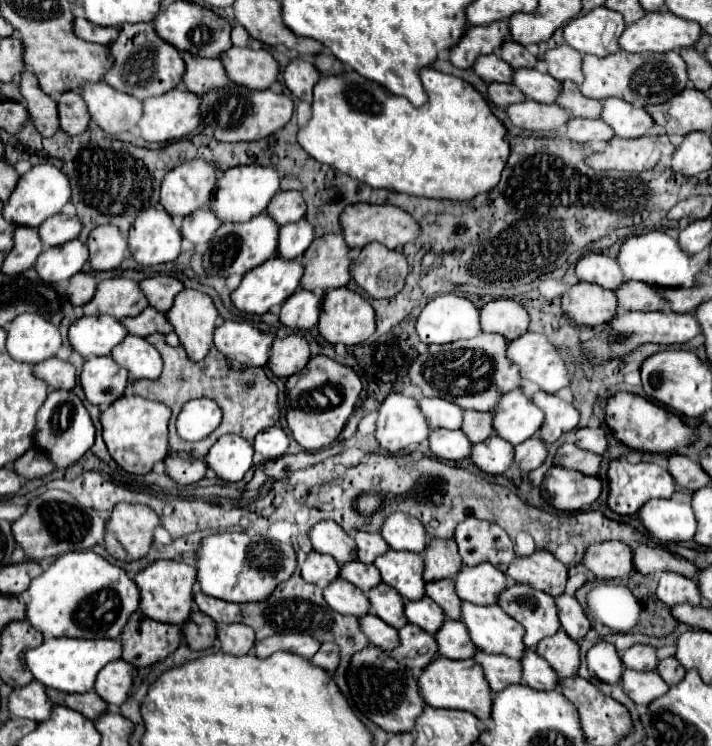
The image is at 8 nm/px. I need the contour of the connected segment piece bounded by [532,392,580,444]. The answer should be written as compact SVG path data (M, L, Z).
M536 392L532 396L532 400L536 400L536 406L540 406L546 414L544 426L540 428L540 438L544 438L544 442L552 444L562 434L566 434L578 426L580 412L570 402L564 402L556 394Z

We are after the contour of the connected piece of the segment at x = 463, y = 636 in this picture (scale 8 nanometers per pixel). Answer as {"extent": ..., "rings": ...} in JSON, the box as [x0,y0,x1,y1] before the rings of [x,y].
{"extent":[434,620,474,660],"rings":[[[444,620],[440,630],[434,634],[438,644],[438,654],[452,658],[452,660],[466,660],[472,658],[474,646],[468,638],[468,630],[458,620]]]}

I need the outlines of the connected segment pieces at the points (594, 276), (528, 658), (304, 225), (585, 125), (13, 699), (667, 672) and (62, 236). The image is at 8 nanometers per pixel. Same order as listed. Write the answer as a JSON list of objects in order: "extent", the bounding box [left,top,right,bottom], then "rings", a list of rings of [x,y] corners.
[{"extent":[576,254,626,290],"rings":[[[588,254],[580,258],[576,264],[576,274],[584,282],[606,286],[610,290],[618,290],[618,286],[626,282],[618,258],[606,254]]]},{"extent":[522,650,558,690],"rings":[[[526,650],[522,656],[522,682],[534,690],[554,690],[558,686],[556,672],[534,650]]]},{"extent":[278,220,314,258],"rings":[[[308,220],[286,224],[280,228],[278,238],[278,256],[280,258],[298,258],[314,240],[314,226]]]},{"extent":[566,118,612,142],"rings":[[[570,118],[566,124],[566,136],[574,142],[590,142],[590,140],[600,140],[606,142],[610,140],[612,128],[604,126],[600,120],[584,120],[584,118]]]},{"extent":[8,682,52,722],"rings":[[[30,682],[22,688],[16,688],[8,696],[8,710],[12,718],[28,718],[42,722],[52,710],[52,702],[44,698],[44,686],[40,682]]]},{"extent":[656,658,686,686],"rings":[[[664,658],[664,660],[660,660],[658,666],[656,666],[656,672],[662,676],[662,680],[668,686],[674,686],[686,674],[686,670],[680,666],[680,662],[676,662],[676,658]]]},{"extent":[38,214,82,246],"rings":[[[56,214],[56,218],[48,218],[44,226],[40,226],[38,234],[46,246],[62,246],[70,240],[76,240],[82,230],[82,222],[76,216]]]}]

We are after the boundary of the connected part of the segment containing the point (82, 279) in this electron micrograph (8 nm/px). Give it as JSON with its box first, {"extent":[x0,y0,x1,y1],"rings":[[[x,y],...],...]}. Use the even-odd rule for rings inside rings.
{"extent":[68,272,98,306],"rings":[[[80,272],[80,274],[72,276],[70,284],[68,284],[68,298],[70,298],[70,302],[74,306],[88,304],[94,298],[94,294],[96,294],[96,286],[98,286],[98,282],[96,282],[96,278],[90,272],[88,274]]]}

